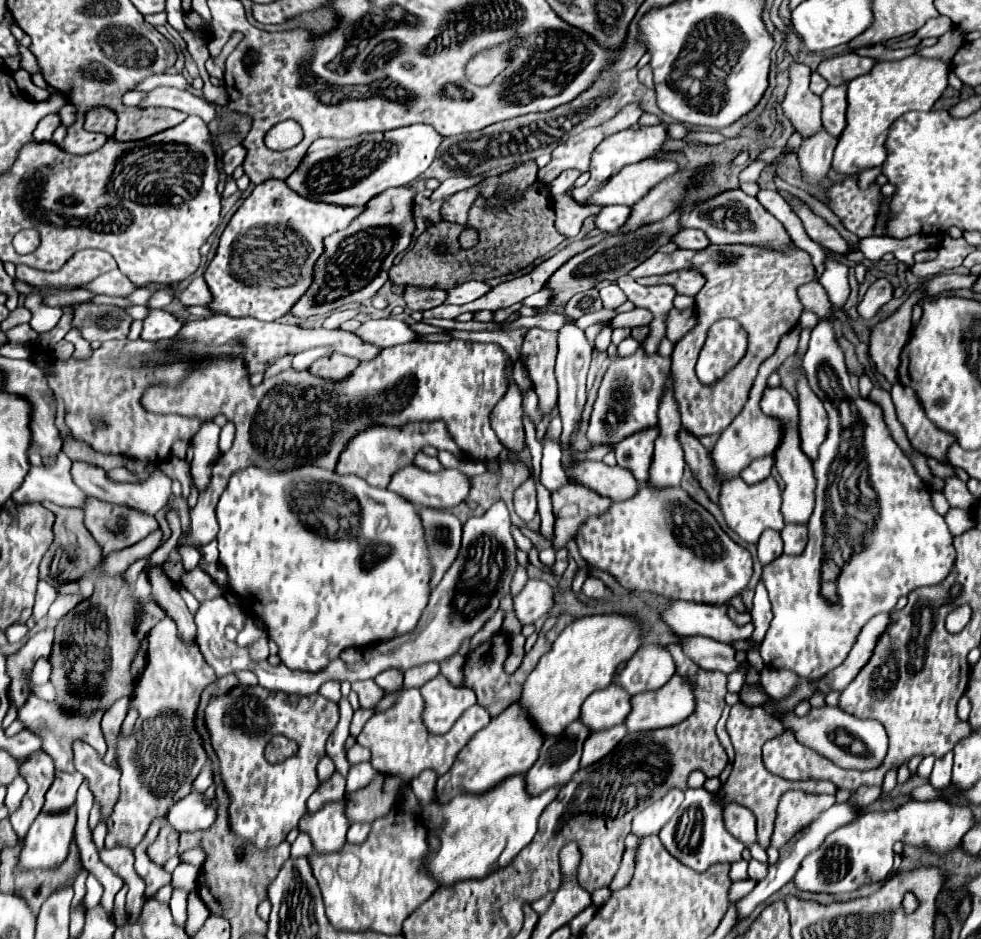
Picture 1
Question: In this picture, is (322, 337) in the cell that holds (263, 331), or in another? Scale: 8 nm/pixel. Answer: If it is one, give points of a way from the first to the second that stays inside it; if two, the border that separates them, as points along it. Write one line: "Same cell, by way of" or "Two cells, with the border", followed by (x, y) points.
Same cell, by way of (297, 335)

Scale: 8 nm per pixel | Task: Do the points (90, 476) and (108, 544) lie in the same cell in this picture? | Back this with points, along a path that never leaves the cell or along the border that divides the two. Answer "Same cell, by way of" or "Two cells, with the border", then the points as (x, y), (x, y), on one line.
Two cells, with the border (86, 497), (97, 498), (97, 500), (117, 506), (126, 506), (138, 513), (156, 517)

